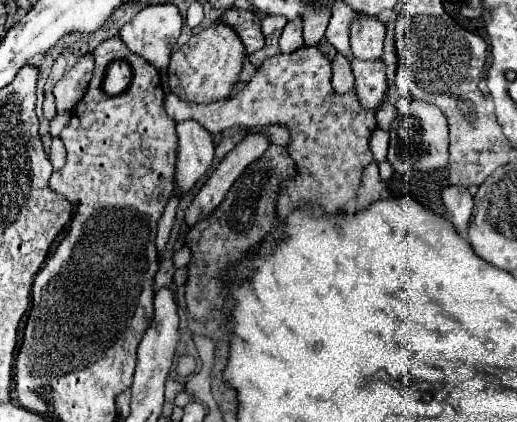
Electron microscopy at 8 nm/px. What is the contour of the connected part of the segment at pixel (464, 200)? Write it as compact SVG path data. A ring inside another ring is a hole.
M447 186L443 190L443 204L451 212L451 222L455 230L461 234L469 228L471 212L473 212L473 198L467 192L467 188L455 188Z

